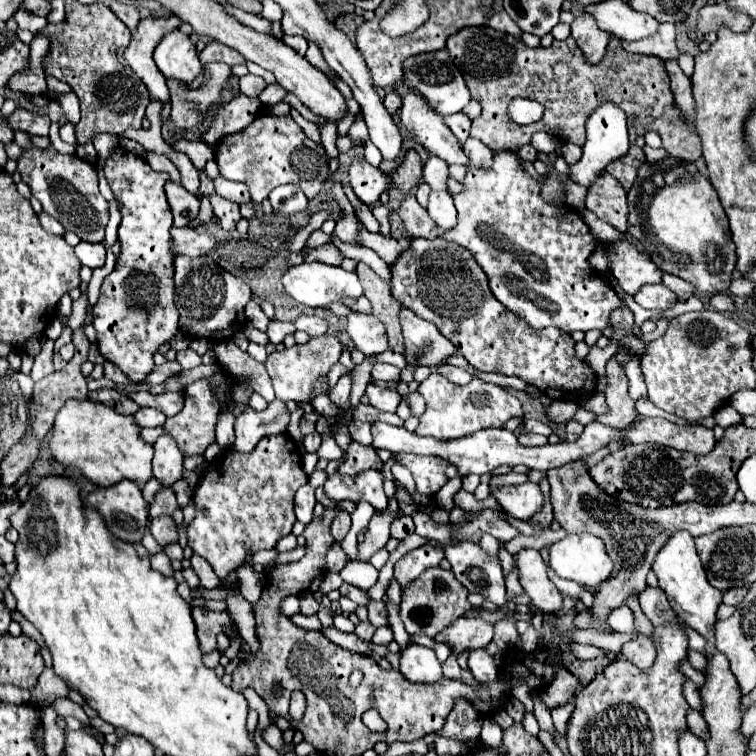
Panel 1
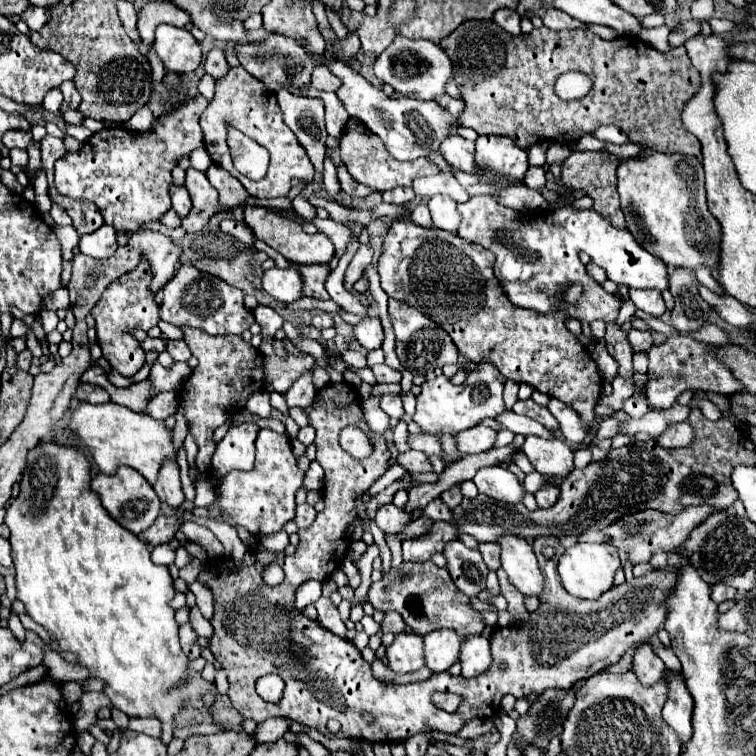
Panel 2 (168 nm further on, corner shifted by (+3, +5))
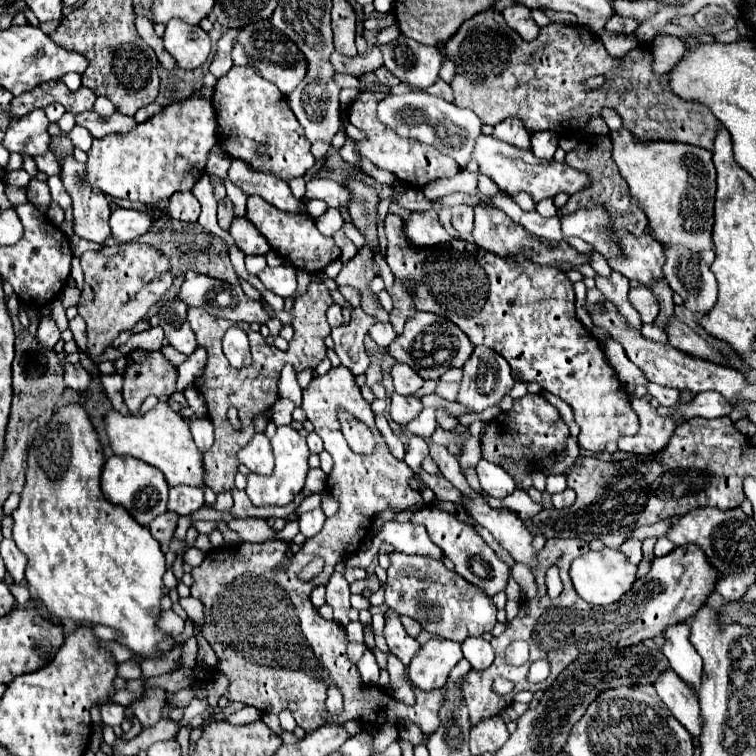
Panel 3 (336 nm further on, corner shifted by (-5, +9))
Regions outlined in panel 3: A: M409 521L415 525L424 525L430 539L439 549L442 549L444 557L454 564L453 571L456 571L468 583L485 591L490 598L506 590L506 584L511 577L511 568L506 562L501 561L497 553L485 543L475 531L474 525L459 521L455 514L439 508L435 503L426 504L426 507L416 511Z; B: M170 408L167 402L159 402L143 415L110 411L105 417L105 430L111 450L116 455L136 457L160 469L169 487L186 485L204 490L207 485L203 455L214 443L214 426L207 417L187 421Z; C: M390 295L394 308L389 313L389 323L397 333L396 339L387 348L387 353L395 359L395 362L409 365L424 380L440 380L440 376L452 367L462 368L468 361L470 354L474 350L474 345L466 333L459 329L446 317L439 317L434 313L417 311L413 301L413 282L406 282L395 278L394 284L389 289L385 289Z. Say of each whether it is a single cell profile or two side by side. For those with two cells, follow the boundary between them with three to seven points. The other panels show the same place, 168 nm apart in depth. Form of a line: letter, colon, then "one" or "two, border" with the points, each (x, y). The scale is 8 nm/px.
A: one
B: two, border (188, 421), (189, 430), (192, 435), (191, 438), (202, 455)
C: two, border (417, 311), (403, 325), (401, 332), (397, 335)

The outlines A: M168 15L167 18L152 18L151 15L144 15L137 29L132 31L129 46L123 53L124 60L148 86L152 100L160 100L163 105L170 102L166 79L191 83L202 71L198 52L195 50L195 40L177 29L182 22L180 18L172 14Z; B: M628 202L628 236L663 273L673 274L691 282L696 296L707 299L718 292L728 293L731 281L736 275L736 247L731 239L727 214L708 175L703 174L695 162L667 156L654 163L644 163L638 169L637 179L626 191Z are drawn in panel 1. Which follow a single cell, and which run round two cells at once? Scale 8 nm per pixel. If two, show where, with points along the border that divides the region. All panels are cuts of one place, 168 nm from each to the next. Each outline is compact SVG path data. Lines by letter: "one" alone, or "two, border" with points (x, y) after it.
A: two, border (177, 29), (169, 31), (153, 50), (153, 62), (165, 79)
B: one

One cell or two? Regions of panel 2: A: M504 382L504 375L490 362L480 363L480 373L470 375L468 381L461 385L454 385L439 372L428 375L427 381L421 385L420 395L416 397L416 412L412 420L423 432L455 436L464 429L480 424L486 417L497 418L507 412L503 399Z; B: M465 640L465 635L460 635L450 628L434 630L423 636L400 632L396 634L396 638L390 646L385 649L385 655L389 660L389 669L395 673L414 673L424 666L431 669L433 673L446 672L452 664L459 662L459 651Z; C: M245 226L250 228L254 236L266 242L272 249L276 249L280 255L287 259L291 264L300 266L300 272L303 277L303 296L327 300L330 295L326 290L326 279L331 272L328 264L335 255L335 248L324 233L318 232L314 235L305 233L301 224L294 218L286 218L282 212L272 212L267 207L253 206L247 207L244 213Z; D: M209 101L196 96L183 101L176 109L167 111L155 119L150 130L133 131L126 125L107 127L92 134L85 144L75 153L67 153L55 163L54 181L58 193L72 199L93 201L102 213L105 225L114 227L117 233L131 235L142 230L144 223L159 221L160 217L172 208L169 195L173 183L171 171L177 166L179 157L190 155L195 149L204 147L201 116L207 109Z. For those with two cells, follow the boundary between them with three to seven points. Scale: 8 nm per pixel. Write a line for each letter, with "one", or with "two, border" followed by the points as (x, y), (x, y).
A: one
B: two, border (423, 636), (422, 648), (425, 665)
C: two, border (327, 264), (311, 263), (300, 266)
D: one

